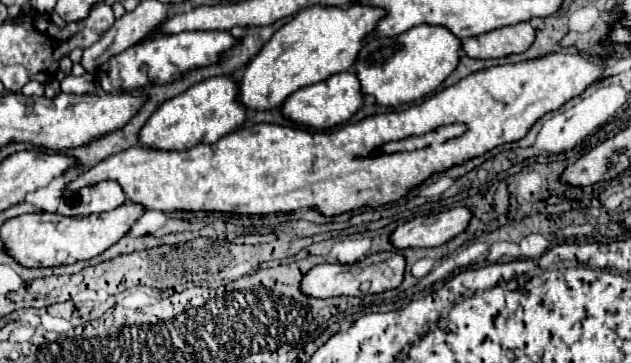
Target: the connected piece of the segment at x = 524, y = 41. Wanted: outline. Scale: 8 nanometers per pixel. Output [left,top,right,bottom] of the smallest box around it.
[461,23,535,59]

